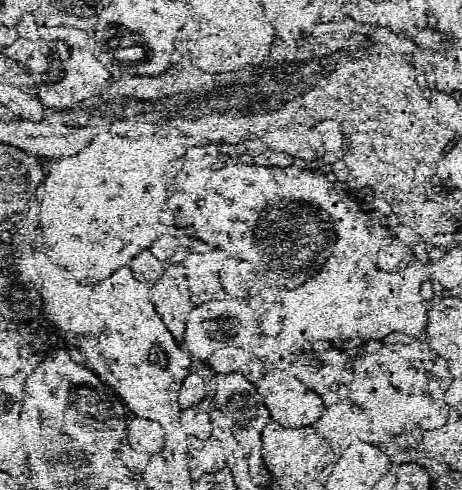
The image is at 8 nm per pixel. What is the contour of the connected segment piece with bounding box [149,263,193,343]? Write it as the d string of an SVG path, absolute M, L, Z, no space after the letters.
M181 263L167 265L163 275L155 283L151 283L149 299L155 307L155 311L159 313L159 317L163 319L165 327L181 343L183 333L185 333L187 315L193 309L193 305L189 301L189 291L187 291L185 267Z

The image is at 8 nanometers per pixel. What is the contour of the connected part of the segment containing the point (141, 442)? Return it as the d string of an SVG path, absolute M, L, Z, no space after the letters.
M135 417L129 425L129 445L135 447L137 453L155 455L163 447L163 429L155 421L147 421Z

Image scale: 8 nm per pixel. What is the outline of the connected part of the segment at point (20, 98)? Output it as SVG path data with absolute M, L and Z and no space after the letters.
M3 89L3 103L19 117L29 121L41 121L45 107L39 103L39 99L31 99L25 93L19 93L15 89Z

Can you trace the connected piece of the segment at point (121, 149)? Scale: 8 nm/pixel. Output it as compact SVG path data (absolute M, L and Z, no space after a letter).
M99 133L91 139L85 151L53 161L49 175L43 181L45 193L39 215L47 257L57 265L67 267L71 277L81 285L95 285L125 267L139 251L165 235L159 215L169 197L165 191L169 163L171 157L157 139L127 139L109 133Z

